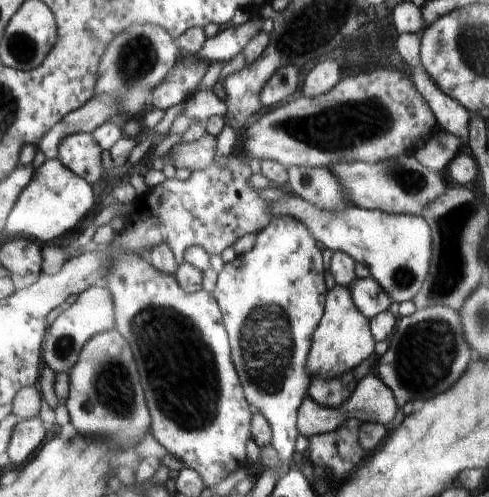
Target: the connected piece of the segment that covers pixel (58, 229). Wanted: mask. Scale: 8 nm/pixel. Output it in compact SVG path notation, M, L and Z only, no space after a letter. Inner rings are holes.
M45 160L45 164L35 172L33 180L23 190L23 196L11 210L5 232L13 238L29 236L39 244L51 242L63 232L75 228L75 224L95 206L97 192L99 190L91 188L91 182L87 178L75 174L61 160Z

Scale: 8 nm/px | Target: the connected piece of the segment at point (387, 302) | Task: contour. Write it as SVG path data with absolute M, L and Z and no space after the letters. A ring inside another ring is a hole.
M373 276L363 278L363 280L357 280L351 286L351 290L353 290L353 300L355 300L357 308L361 308L361 312L369 320L373 320L379 314L387 312L389 306L393 304L389 292Z

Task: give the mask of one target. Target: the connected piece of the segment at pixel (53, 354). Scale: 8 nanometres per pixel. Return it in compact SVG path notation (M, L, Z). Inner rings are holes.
M105 282L95 284L93 288L83 292L71 308L63 310L59 318L49 326L45 338L45 350L43 350L43 364L49 366L55 374L71 374L71 370L79 364L85 346L95 336L111 332L115 328L117 328L117 306L115 306L113 292Z

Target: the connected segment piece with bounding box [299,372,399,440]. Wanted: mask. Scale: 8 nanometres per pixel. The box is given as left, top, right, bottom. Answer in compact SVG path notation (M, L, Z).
M371 372L359 382L359 388L353 394L353 398L347 404L343 404L341 408L329 408L329 406L319 404L315 398L307 398L305 404L301 406L301 412L299 412L299 430L301 430L303 438L311 440L315 436L325 436L325 434L337 432L347 420L359 420L363 424L377 422L377 424L387 426L387 424L391 424L395 420L397 412L399 412L399 408L397 408L393 392L385 386L385 382L383 382L383 378L379 374Z

